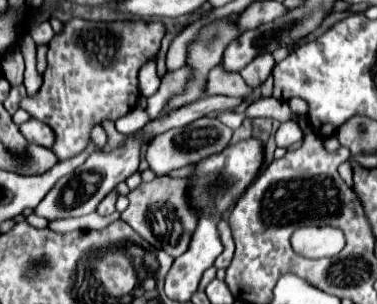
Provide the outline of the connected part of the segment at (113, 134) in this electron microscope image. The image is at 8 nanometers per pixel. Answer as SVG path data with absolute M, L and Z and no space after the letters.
M104 121L102 126L108 135L108 142L107 145L105 145L105 151L111 151L111 149L115 149L117 145L121 145L121 143L125 141L125 137L123 137L121 133L117 133L113 121Z

